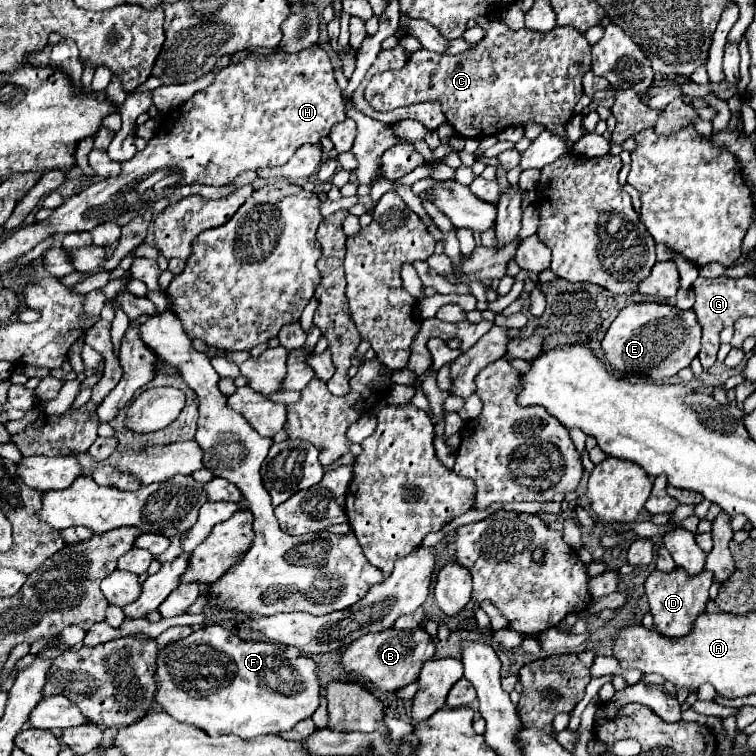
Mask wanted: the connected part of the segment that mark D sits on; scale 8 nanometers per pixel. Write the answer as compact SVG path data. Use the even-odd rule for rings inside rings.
M679 568L677 572L671 572L671 574L663 574L659 570L649 574L649 578L645 580L645 592L649 598L649 606L651 606L657 632L667 638L687 636L693 630L695 618L703 614L707 608L711 582L713 582L713 576L709 576L707 570L701 576L693 576L693 580L689 580L689 576L685 576L685 572L681 572Z

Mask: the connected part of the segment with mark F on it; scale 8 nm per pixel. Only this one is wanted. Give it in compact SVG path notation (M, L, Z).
M205 626L197 632L193 632L191 636L187 636L185 640L179 640L177 644L171 644L169 648L163 648L159 650L157 654L157 684L159 684L159 690L157 690L157 702L163 706L165 712L169 712L175 720L179 722L187 722L187 724L195 724L199 726L203 732L207 732L209 736L223 736L223 734L235 734L243 740L251 740L259 734L281 734L281 732L287 732L291 730L297 722L305 720L305 718L311 718L315 714L315 710L319 708L319 678L317 678L317 664L313 666L315 662L309 658L309 656L303 656L303 654L297 654L297 652L291 652L287 650L285 646L281 644L271 644L271 642L245 642L245 640L239 640L231 630L223 628L223 626Z

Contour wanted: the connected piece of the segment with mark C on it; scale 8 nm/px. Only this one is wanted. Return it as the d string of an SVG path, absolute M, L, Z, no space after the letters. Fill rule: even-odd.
M478 16L476 22L481 28L485 28L487 34L485 40L477 42L475 48L455 56L437 56L435 52L421 48L409 56L409 64L405 64L405 68L373 76L365 88L365 100L381 112L425 100L437 100L447 122L463 138L487 138L511 124L525 124L527 120L543 124L549 132L561 132L565 136L565 124L571 120L573 108L583 94L581 78L585 72L591 70L591 46L585 36L575 32L575 28L571 26L555 26L545 34L527 28L513 32L503 22L490 21L486 16Z

